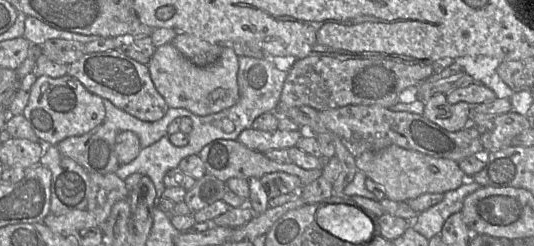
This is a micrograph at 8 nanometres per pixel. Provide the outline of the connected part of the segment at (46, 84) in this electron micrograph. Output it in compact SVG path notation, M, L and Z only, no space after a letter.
M66 74L58 78L37 77L29 91L23 116L44 145L57 145L62 140L83 135L105 121L103 98L87 90L76 78Z

